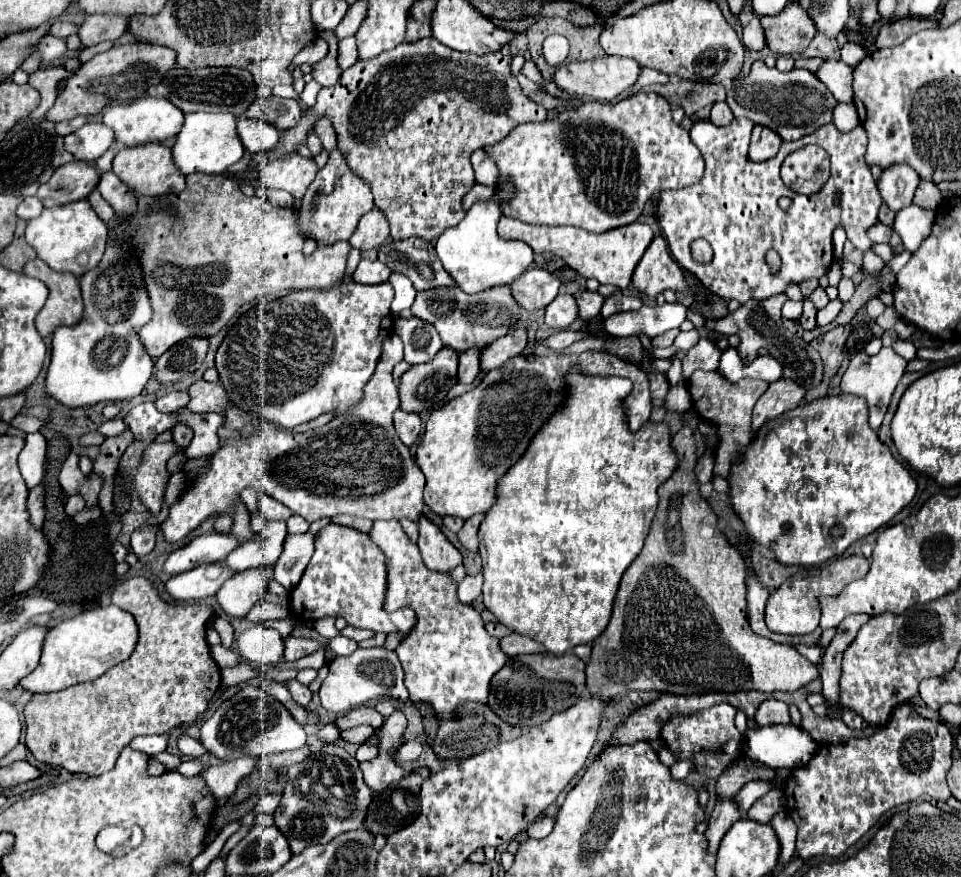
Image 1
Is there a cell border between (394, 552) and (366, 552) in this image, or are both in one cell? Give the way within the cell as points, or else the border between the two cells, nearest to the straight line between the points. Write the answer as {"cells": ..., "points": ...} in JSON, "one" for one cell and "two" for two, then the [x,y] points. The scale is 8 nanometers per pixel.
{"cells":"two","points":[[368,533],[371,540],[381,549],[386,560],[387,589],[383,608],[390,613],[404,607],[413,609],[416,612],[416,624],[411,630]]}

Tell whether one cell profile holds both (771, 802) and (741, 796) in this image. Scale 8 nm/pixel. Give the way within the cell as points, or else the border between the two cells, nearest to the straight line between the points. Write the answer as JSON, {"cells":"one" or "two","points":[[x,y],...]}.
{"cells":"two","points":[[744,816],[747,810],[761,796],[765,796],[767,792],[775,788]]}

